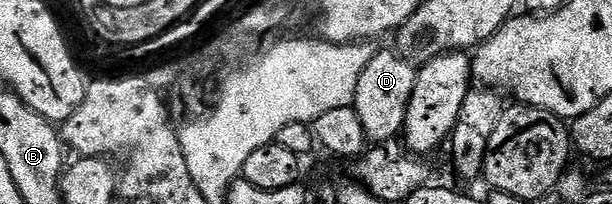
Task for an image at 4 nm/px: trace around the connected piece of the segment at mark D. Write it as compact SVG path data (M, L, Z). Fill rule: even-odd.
M374 52L371 63L367 63L367 67L363 67L363 75L359 75L359 87L355 87L352 104L359 115L359 123L363 123L366 142L395 141L402 136L416 78L417 69L400 53Z

